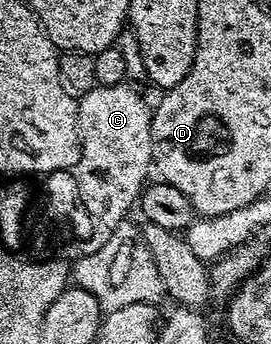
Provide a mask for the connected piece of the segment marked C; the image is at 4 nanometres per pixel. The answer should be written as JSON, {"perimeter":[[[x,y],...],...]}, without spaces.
{"perimeter":[[[126,81],[118,83],[117,85],[109,85],[108,87],[96,86],[89,93],[85,93],[85,97],[81,97],[77,100],[77,106],[75,109],[75,124],[79,130],[79,162],[74,168],[75,171],[75,183],[79,186],[79,195],[77,191],[77,199],[83,202],[83,207],[87,210],[87,215],[96,223],[99,227],[104,229],[110,229],[118,225],[118,223],[124,222],[128,218],[127,215],[138,204],[139,195],[143,191],[145,184],[148,182],[149,176],[153,171],[153,164],[151,161],[151,112],[152,108],[147,107],[147,103],[143,100],[143,95],[138,86],[132,85]]]}

